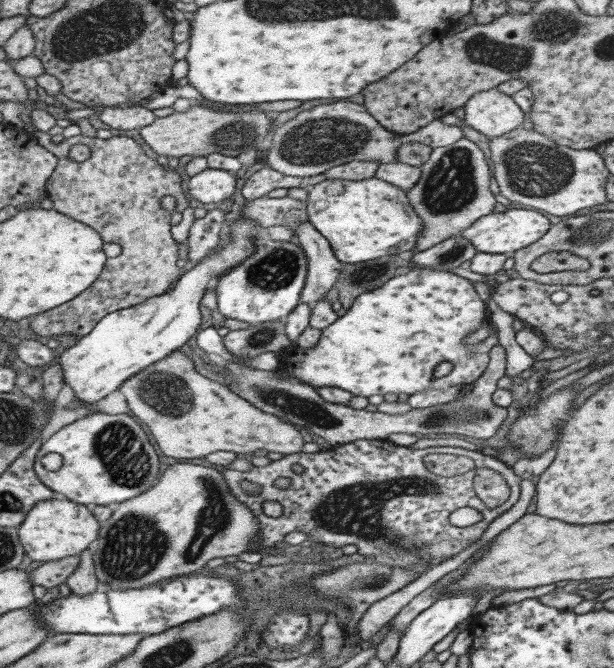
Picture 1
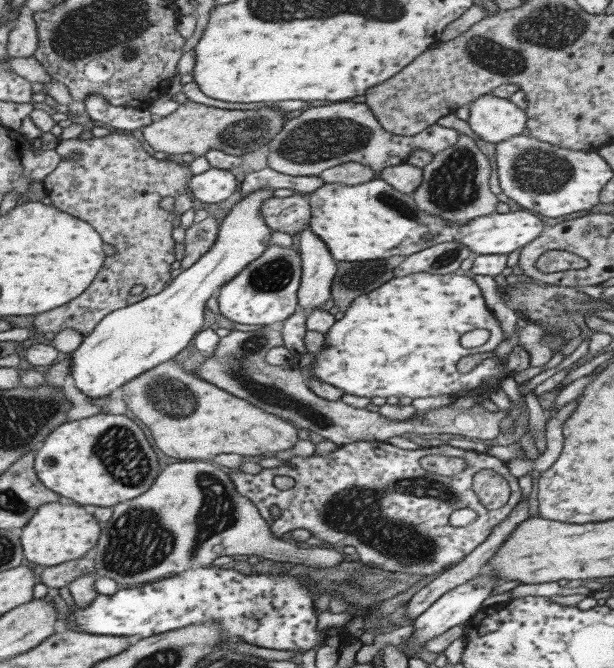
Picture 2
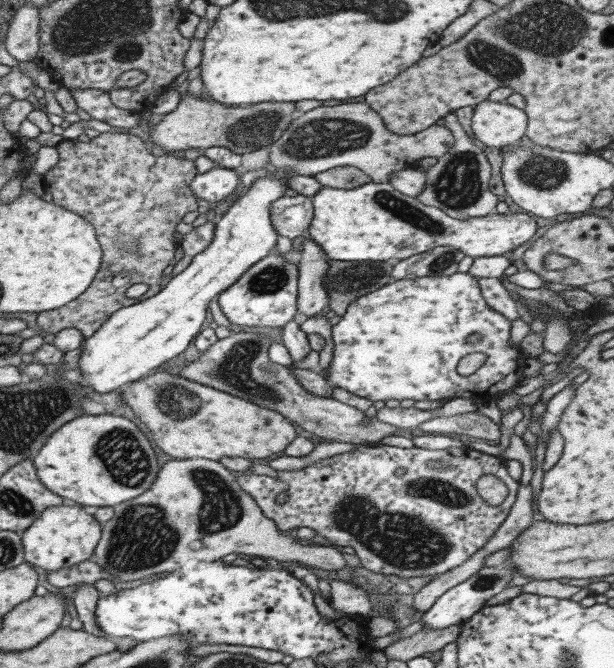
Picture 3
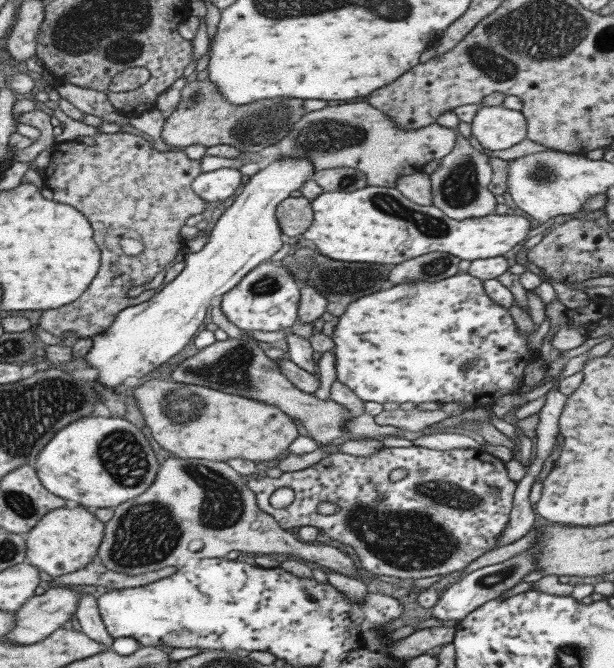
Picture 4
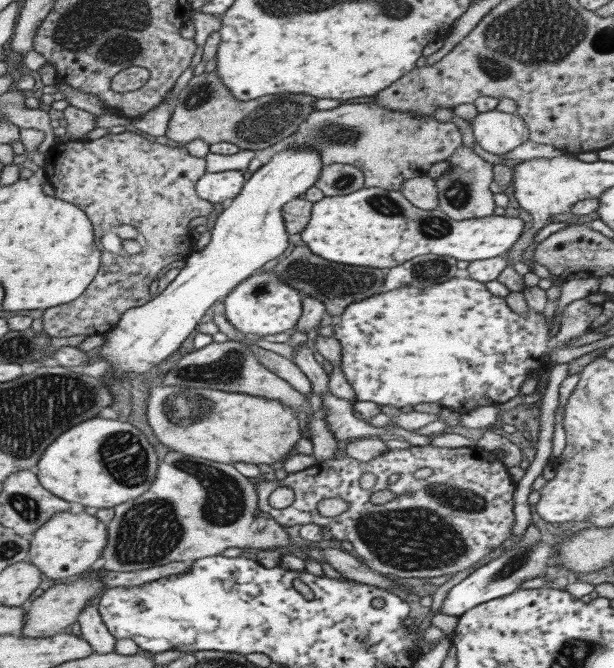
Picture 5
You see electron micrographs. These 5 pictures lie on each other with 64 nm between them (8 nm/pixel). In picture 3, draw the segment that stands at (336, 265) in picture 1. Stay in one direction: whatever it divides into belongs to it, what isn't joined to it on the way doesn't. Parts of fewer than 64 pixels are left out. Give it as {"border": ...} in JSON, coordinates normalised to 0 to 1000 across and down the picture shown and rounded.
{"border":[[[493,350],[490,383],[485,395],[485,419],[482,425],[482,466],[489,476],[516,473],[518,467],[534,458],[526,416],[533,410],[536,394],[529,380],[507,355]]]}

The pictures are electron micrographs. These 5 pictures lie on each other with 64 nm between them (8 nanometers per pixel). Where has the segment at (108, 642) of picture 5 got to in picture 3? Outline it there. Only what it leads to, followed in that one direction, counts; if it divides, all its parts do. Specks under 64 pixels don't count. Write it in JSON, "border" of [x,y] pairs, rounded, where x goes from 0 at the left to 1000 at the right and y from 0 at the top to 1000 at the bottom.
{"border":[[[129,873],[124,876],[125,880],[119,880],[119,888],[114,892],[127,927],[134,933],[135,945],[148,948],[148,951],[171,954],[173,951],[161,943],[155,922],[151,922],[151,912],[155,912],[161,888],[150,874]]]}

